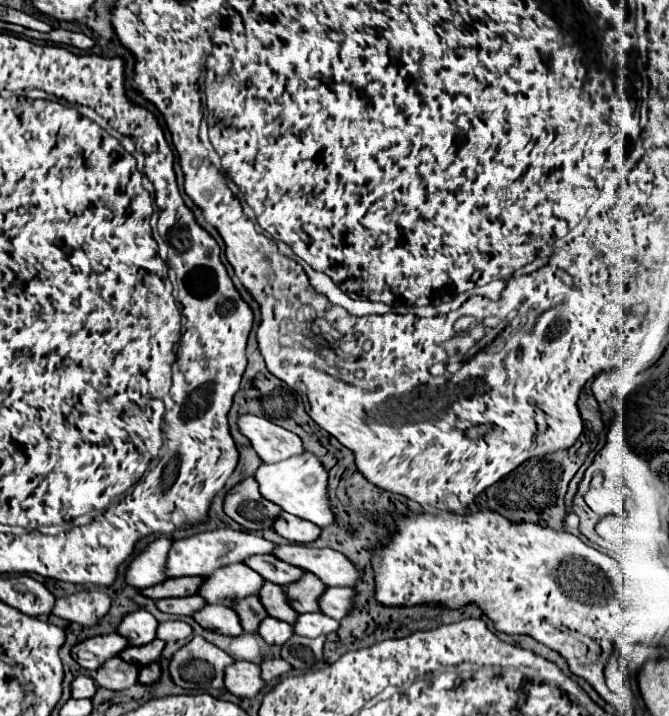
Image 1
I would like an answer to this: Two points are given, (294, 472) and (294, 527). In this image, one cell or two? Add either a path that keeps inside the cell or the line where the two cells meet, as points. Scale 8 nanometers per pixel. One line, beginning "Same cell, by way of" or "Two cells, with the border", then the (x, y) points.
Two cells, with the border (283, 511), (308, 522), (313, 522), (321, 529)

